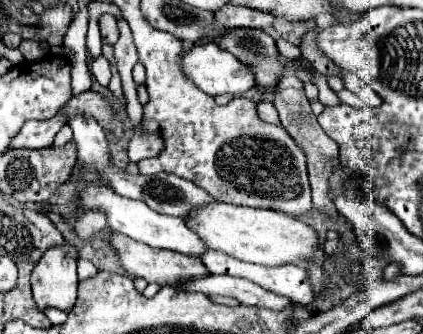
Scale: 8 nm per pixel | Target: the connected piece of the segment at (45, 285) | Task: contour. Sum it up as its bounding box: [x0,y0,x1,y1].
[32,243,76,313]

